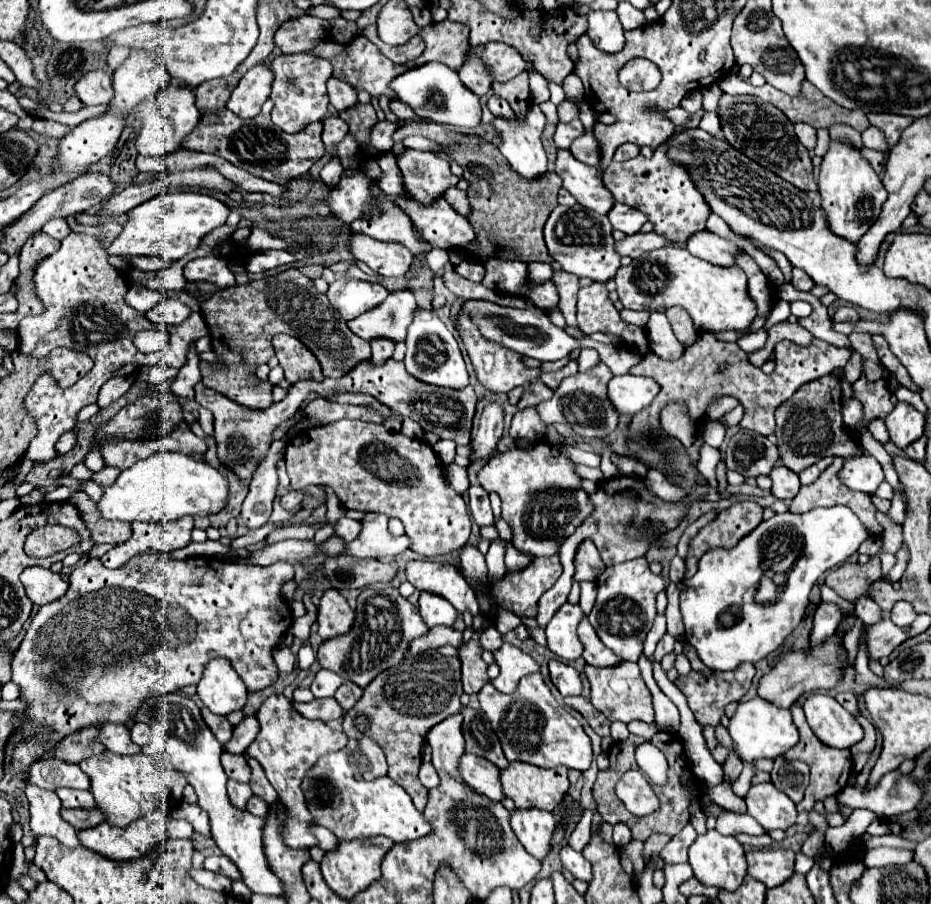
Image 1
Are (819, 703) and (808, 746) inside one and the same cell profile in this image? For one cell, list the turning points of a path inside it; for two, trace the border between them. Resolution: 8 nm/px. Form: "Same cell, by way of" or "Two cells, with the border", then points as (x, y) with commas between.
Two cells, with the border (803, 707), (806, 720), (812, 732), (814, 732), (822, 744), (837, 749), (850, 749)

